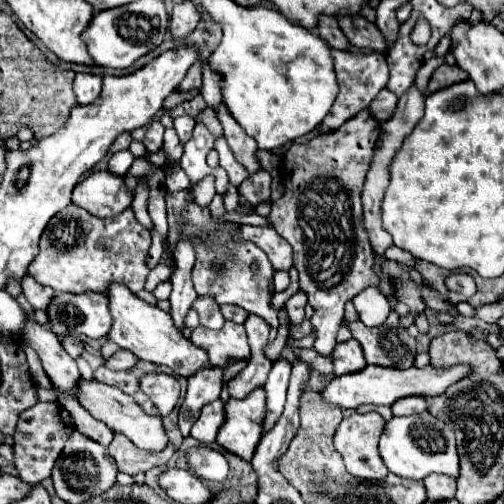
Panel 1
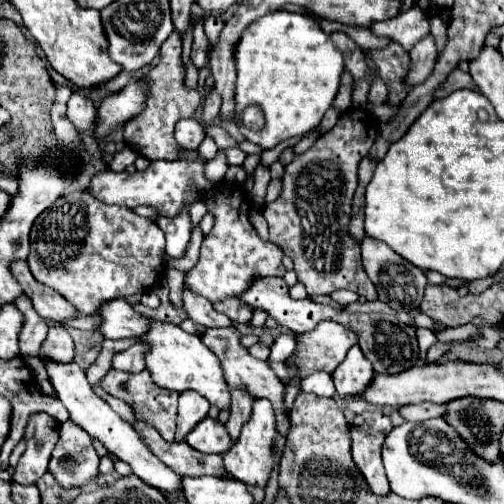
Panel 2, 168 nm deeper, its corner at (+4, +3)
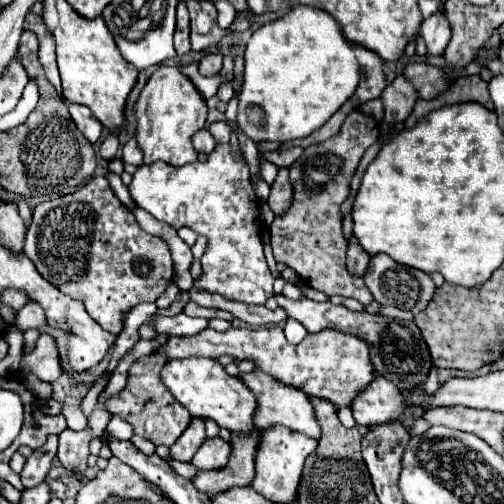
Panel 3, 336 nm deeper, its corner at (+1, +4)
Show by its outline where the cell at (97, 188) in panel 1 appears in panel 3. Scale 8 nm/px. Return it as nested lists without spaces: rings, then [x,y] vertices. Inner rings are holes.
[[[218,144],[206,162],[194,162],[186,166],[170,166],[164,162],[154,162],[152,166],[144,164],[136,170],[128,190],[132,194],[132,200],[140,208],[150,212],[156,220],[166,222],[174,228],[186,226],[192,228],[198,236],[206,236],[208,246],[202,256],[202,276],[194,282],[194,286],[222,294],[228,300],[238,300],[246,304],[264,304],[270,296],[274,296],[272,292],[274,276],[264,258],[260,238],[258,196],[254,192],[254,186],[250,184],[250,172],[246,160],[236,160],[230,144]]]

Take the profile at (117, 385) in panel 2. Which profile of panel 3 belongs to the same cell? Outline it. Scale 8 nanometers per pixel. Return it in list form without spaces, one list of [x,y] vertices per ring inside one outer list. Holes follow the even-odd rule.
[[[156,356],[156,364],[136,362],[128,374],[124,390],[118,396],[112,396],[106,404],[108,412],[112,416],[124,418],[132,426],[136,436],[156,438],[156,440],[152,440],[156,446],[172,446],[192,420],[188,410],[184,406],[180,406],[180,402],[176,402],[176,398],[172,398],[170,390],[160,382],[160,370],[162,370],[164,362],[168,362],[168,358],[160,358],[160,356]]]

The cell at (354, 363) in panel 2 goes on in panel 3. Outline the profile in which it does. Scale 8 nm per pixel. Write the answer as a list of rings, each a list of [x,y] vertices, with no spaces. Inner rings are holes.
[[[378,374],[374,382],[368,386],[368,390],[364,390],[352,402],[352,412],[356,422],[368,430],[380,424],[398,422],[404,410],[406,410],[406,400],[402,392],[396,386],[392,386],[392,382],[380,378]]]

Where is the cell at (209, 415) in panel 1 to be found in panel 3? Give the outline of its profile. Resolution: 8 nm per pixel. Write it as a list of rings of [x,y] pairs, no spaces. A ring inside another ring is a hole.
[[[212,438],[200,446],[192,464],[198,470],[206,470],[206,472],[222,470],[230,460],[230,452],[232,452],[232,448],[228,442],[224,442],[222,438]]]

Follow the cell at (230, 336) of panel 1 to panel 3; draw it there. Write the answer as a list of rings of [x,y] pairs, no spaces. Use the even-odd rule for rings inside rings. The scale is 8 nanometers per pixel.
[[[254,370],[254,372],[248,372],[246,376],[242,376],[242,382],[256,394],[258,398],[258,410],[256,410],[256,426],[260,426],[260,430],[266,430],[266,428],[272,428],[272,426],[286,426],[294,432],[302,432],[314,440],[320,440],[320,424],[316,420],[316,414],[312,412],[312,404],[308,402],[308,398],[292,388],[292,386],[284,386],[282,382],[274,380],[272,376],[260,372],[260,370]]]

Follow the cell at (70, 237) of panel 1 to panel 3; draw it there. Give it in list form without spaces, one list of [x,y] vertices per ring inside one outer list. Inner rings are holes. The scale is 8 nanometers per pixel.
[[[94,176],[80,190],[42,202],[34,208],[32,224],[26,232],[24,254],[34,262],[36,270],[58,290],[84,302],[86,312],[108,332],[120,334],[124,328],[126,314],[140,302],[156,302],[174,278],[174,268],[170,260],[170,250],[164,240],[146,234],[132,212],[116,198],[114,190],[108,188],[108,180],[104,176]]]

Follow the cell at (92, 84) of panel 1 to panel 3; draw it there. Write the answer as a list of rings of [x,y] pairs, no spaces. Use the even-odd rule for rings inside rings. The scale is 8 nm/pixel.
[[[70,104],[68,108],[78,130],[88,138],[88,142],[96,142],[102,134],[102,124],[94,118],[94,114],[86,106],[80,106],[80,104]]]

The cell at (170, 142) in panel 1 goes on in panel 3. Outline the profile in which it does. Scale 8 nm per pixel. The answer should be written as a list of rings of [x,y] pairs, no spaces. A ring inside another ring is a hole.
[[[178,2],[174,48],[176,48],[178,56],[186,56],[190,52],[190,20],[188,20],[188,10],[186,10],[184,2]]]

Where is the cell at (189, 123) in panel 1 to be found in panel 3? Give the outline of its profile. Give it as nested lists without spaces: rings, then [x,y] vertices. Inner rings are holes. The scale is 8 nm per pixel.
[[[200,130],[196,136],[194,136],[194,148],[196,152],[202,152],[202,154],[210,154],[214,150],[216,142],[212,138],[212,134],[208,130]]]

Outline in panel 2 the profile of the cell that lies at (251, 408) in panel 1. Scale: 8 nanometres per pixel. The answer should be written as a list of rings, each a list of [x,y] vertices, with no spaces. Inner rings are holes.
[[[255,399],[253,403],[253,411],[249,417],[249,423],[245,423],[245,427],[241,429],[241,435],[237,439],[237,443],[233,443],[229,447],[229,451],[223,453],[225,459],[225,469],[239,481],[249,483],[249,485],[259,485],[265,487],[269,473],[273,469],[273,455],[271,455],[271,447],[275,441],[275,415],[273,415],[273,407],[267,399]]]

